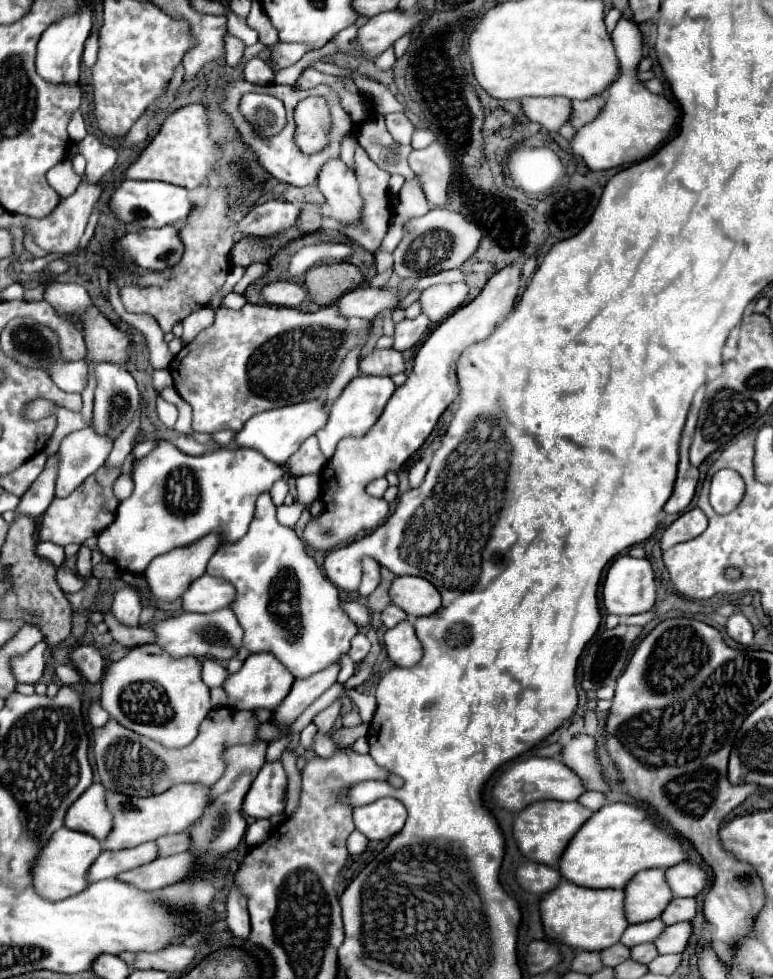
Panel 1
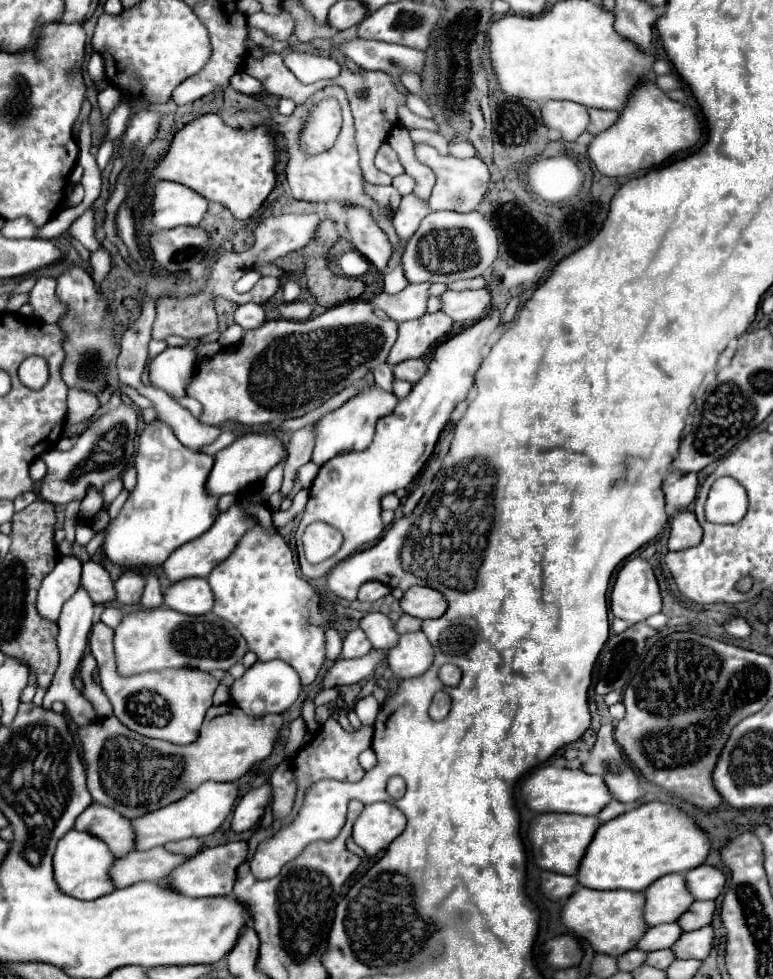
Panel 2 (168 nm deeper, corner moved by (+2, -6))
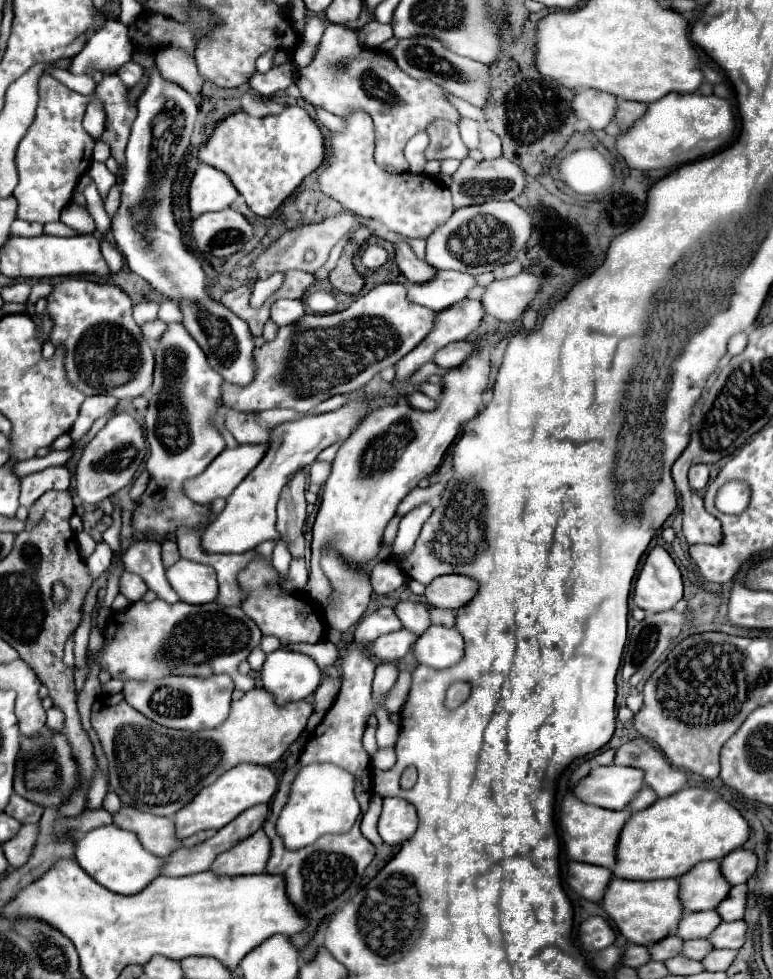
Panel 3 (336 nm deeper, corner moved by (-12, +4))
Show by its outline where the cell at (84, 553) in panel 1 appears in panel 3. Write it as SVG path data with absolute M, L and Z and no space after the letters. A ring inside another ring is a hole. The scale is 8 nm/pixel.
M123 570L121 578L119 578L119 592L125 598L129 598L131 602L137 602L147 592L147 586L145 586L145 582L139 576Z

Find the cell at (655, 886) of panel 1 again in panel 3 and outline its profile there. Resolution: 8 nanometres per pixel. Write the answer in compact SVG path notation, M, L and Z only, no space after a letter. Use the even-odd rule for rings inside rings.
M699 862L679 878L679 900L683 910L699 912L715 909L727 896L727 882L719 874L719 862Z

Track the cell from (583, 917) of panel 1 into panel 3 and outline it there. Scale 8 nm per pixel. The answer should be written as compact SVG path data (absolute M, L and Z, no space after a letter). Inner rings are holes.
M613 878L601 898L601 908L607 912L609 920L617 926L617 930L625 936L631 944L653 946L655 942L673 936L679 918L683 916L683 908L677 898L679 882L669 880L651 880L651 882L635 882L635 880L621 880Z

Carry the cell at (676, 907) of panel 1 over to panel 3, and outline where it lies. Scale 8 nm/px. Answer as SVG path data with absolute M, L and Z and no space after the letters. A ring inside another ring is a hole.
M739 884L729 890L727 898L715 910L721 916L721 920L725 920L725 922L741 920L743 912L745 912L745 902L747 902L747 886Z

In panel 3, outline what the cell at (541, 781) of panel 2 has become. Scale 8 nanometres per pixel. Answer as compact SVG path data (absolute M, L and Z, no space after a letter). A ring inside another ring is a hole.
M597 766L571 792L593 806L623 810L643 786L643 770L627 766Z

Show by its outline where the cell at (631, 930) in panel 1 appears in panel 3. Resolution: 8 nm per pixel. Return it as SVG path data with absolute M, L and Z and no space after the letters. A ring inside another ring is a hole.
M706 910L699 912L687 912L679 920L677 936L681 940L691 940L691 938L707 938L715 926L719 926L721 918L715 914L715 910Z

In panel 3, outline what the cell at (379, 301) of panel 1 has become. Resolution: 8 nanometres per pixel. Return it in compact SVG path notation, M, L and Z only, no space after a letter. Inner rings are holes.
M440 270L427 283L409 286L407 298L415 304L421 304L429 310L439 312L463 300L467 290L473 286L475 286L475 278L471 274L463 274L455 270Z

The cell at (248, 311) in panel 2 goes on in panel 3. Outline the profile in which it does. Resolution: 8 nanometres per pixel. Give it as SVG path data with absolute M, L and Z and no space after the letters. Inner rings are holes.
M275 300L271 306L271 320L277 326L287 326L297 322L305 314L301 300Z

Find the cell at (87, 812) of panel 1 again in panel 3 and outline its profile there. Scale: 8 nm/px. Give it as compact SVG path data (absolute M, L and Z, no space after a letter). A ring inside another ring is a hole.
M121 806L121 810L113 814L113 824L137 834L139 842L159 858L167 858L171 850L179 846L171 818L159 818L155 814L135 810L133 806Z

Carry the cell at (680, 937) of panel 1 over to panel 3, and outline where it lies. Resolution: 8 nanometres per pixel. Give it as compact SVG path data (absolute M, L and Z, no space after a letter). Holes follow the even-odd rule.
M721 922L707 938L713 948L741 948L745 942L745 922Z

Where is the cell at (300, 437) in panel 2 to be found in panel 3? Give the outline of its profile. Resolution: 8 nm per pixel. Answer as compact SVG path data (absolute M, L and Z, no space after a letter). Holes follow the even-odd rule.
M299 468L283 488L277 506L277 530L283 534L283 540L287 542L291 556L303 556L305 550L303 540L303 522L307 516L305 484L307 484L307 468Z

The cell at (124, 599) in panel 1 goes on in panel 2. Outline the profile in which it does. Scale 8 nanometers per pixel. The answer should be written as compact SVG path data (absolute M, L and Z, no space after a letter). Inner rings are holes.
M125 570L117 582L115 582L115 590L117 590L117 602L123 606L133 606L139 604L141 594L145 588L145 578L141 572L137 570Z

